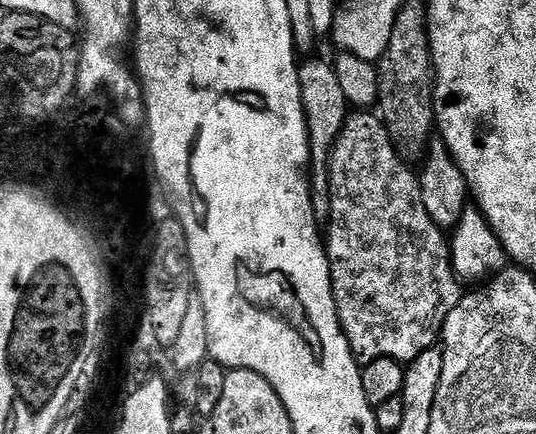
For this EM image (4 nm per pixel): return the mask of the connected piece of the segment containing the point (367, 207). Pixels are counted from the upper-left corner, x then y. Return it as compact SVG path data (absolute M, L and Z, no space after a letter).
M374 113L347 114L344 129L340 133L333 151L330 152L330 217L324 227L326 256L330 262L332 289L342 332L348 337L348 345L359 364L365 365L377 359L395 359L400 364L409 365L416 357L420 357L420 353L424 353L439 342L442 327L448 321L448 313L452 313L452 309L456 309L456 305L461 301L464 287L450 260L450 244L443 228L438 227L436 221L432 221L432 217L428 217L428 209L424 209L424 197L419 176L415 172L413 175L410 172L411 164L407 160L401 159L396 153L396 149L388 137L388 129L382 124L381 118L377 114L370 114Z

